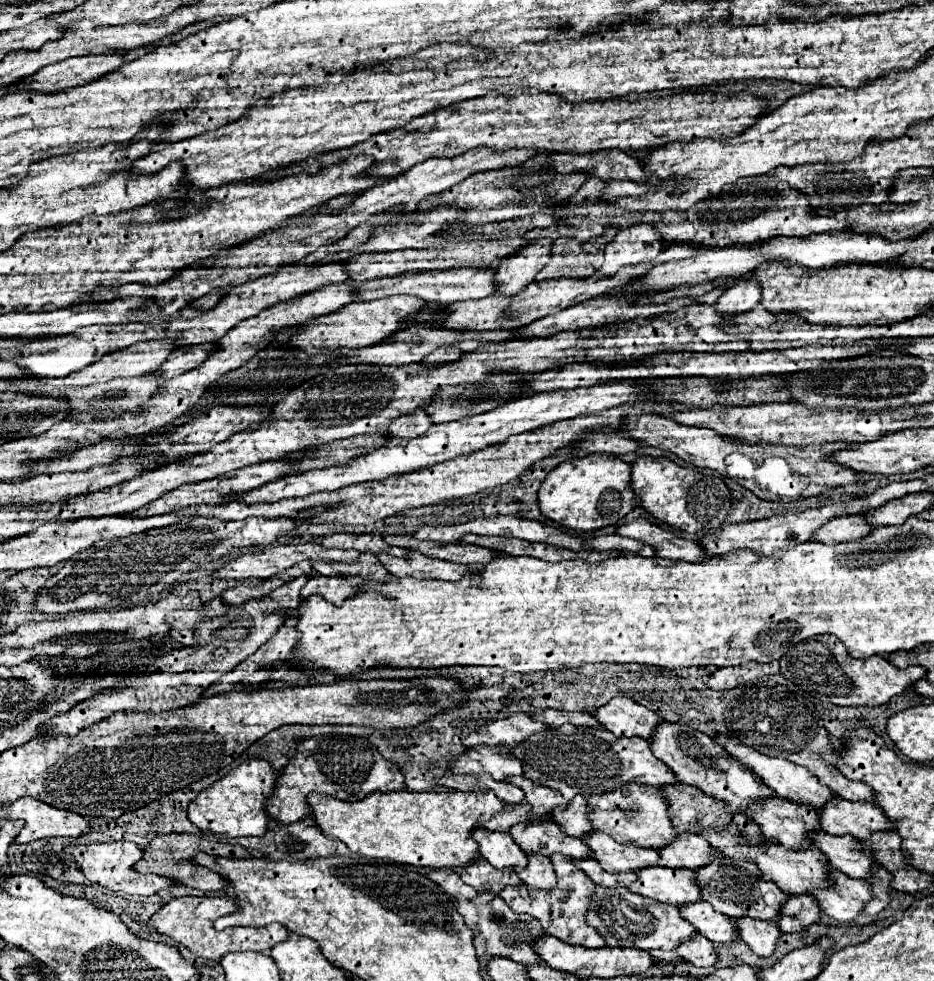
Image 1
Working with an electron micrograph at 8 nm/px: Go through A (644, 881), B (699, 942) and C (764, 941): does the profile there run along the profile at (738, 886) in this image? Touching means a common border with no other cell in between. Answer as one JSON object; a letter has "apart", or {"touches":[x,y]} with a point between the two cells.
{"A":{"touches":[697,885]},"B":"apart","C":{"touches":[754,918]}}

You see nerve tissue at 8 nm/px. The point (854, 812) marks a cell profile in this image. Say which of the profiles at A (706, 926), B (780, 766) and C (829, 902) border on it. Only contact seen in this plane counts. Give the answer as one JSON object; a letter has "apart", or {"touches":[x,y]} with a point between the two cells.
{"A":"apart","B":{"touches":[826,802]},"C":"apart"}

